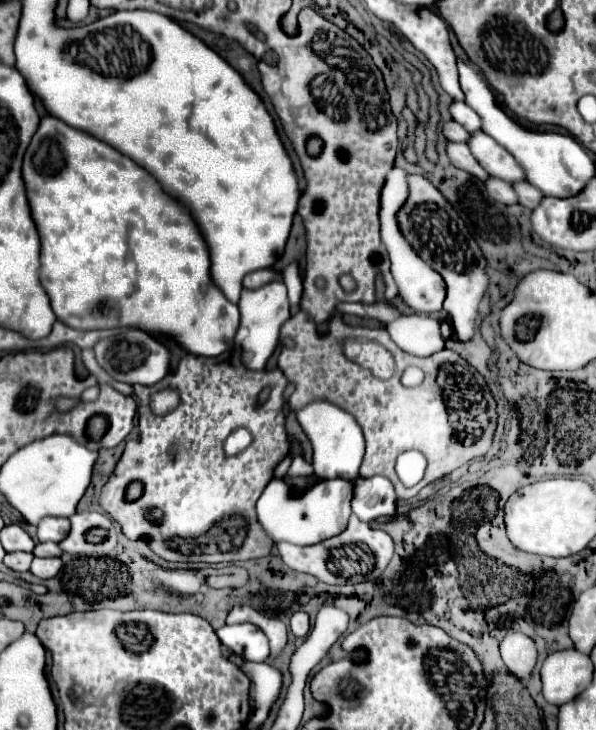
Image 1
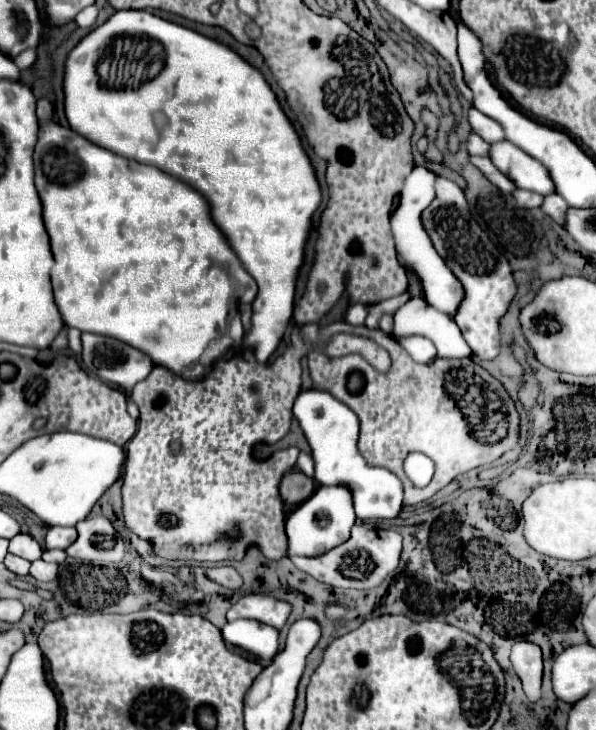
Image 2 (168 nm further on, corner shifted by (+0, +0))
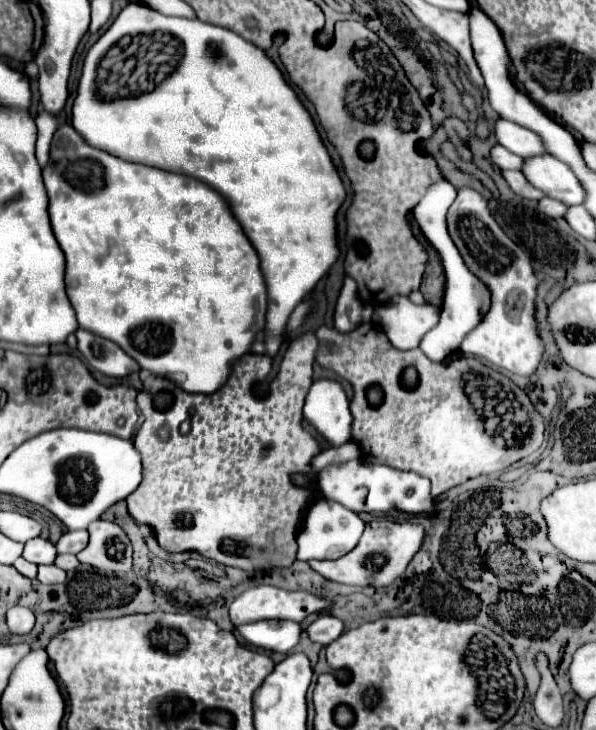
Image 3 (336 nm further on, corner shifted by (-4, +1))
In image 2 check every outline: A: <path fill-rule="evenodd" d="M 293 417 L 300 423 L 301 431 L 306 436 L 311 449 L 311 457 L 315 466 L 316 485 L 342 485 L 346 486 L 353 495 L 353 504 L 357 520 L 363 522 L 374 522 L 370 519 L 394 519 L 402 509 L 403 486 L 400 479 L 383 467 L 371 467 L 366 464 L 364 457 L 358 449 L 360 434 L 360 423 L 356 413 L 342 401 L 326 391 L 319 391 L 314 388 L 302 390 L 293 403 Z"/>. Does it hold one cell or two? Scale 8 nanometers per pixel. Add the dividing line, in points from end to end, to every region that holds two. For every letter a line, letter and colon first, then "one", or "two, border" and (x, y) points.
A: one

